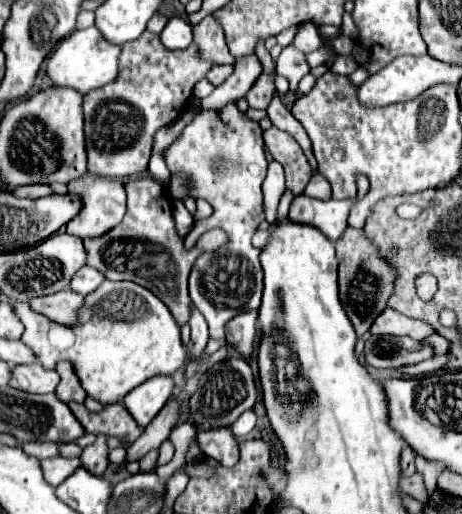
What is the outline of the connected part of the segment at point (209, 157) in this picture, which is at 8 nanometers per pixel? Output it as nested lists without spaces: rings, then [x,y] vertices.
[[[235,104],[225,106],[219,110],[219,114],[199,114],[187,130],[183,130],[183,138],[175,142],[175,146],[167,148],[167,168],[169,172],[187,172],[193,178],[193,198],[205,198],[213,206],[213,214],[205,220],[195,220],[191,232],[185,236],[185,248],[193,248],[199,236],[211,228],[221,228],[229,234],[229,242],[219,248],[213,254],[203,254],[193,264],[191,276],[189,276],[189,294],[195,306],[199,306],[201,314],[207,318],[209,334],[215,340],[225,340],[225,326],[227,322],[245,312],[245,310],[257,310],[261,304],[261,292],[263,292],[263,270],[259,264],[261,250],[251,244],[253,234],[257,232],[257,226],[263,218],[263,192],[261,184],[265,178],[265,146],[261,128],[257,122],[251,122],[245,114],[237,110]]]

